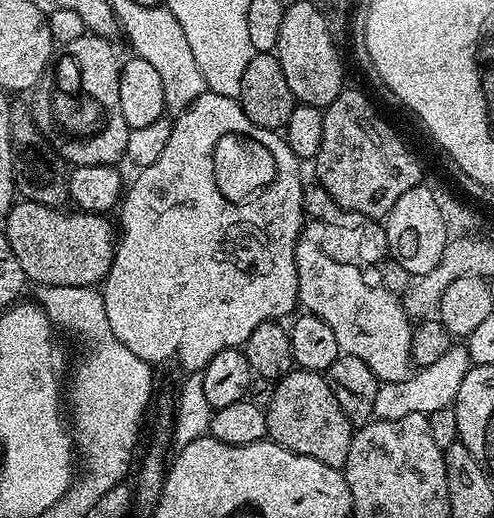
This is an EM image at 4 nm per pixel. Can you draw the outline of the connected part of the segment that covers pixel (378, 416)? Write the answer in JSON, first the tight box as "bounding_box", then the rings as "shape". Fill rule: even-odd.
{"bounding_box":[373,344,470,422],"shape":[[[450,344],[447,352],[443,352],[443,356],[435,360],[435,364],[420,367],[416,372],[410,373],[408,378],[398,382],[381,382],[375,392],[373,418],[379,422],[403,420],[403,416],[428,416],[439,408],[452,406],[459,396],[459,384],[463,384],[463,376],[467,376],[470,365],[468,345]]]}

